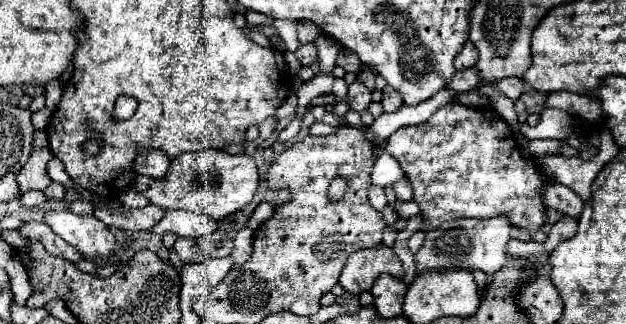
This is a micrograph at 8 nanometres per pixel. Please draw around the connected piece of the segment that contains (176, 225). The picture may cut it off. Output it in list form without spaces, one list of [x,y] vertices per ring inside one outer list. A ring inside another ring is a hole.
[[[168,210],[164,218],[152,228],[152,232],[156,234],[174,232],[176,236],[186,236],[186,238],[202,238],[212,234],[214,230],[216,230],[216,220],[186,210]]]

